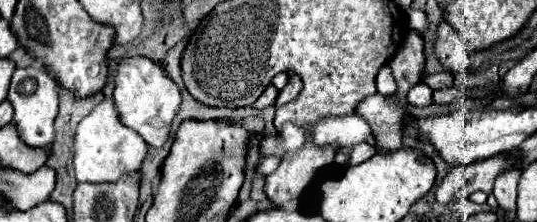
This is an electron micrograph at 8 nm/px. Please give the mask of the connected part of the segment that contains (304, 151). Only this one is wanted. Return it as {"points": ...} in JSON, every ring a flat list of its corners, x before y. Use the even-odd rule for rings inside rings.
{"points":[[307,142,295,156,283,160,279,168,267,176,265,194,275,206,283,206,289,200,297,198,317,176,317,170,333,164,335,150,317,148]]}

